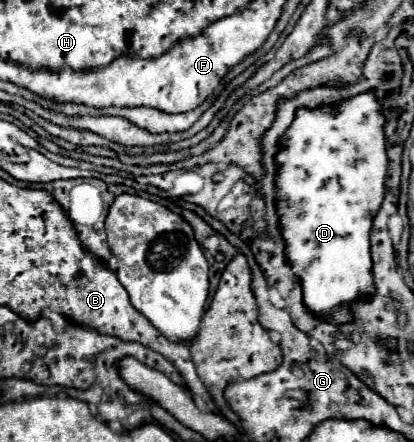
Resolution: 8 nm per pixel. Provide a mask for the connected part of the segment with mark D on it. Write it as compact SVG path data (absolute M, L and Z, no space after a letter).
M368 91L364 95L352 97L344 103L340 103L336 109L334 107L320 107L320 109L298 109L292 127L286 131L286 145L284 149L276 155L276 163L280 165L278 171L278 213L280 213L280 221L282 221L282 235L286 239L286 257L294 269L294 273L300 277L302 283L302 291L304 291L304 303L310 311L314 311L318 317L328 319L332 323L346 323L352 319L350 315L350 307L348 303L352 299L358 297L366 297L374 293L374 285L372 285L372 259L370 259L370 227L372 227L372 219L376 217L380 203L384 199L384 179L386 179L386 165L388 165L388 157L386 157L386 149L384 149L384 117L380 115L380 103L376 101L374 93Z

